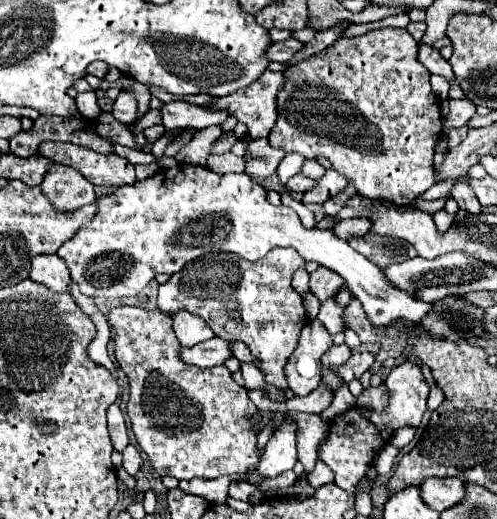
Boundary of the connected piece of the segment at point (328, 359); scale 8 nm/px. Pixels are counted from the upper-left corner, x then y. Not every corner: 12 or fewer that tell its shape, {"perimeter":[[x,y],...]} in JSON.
{"perimeter":[[334,344],[322,356],[322,382],[338,378],[330,368],[344,364],[350,356],[346,344]]}

